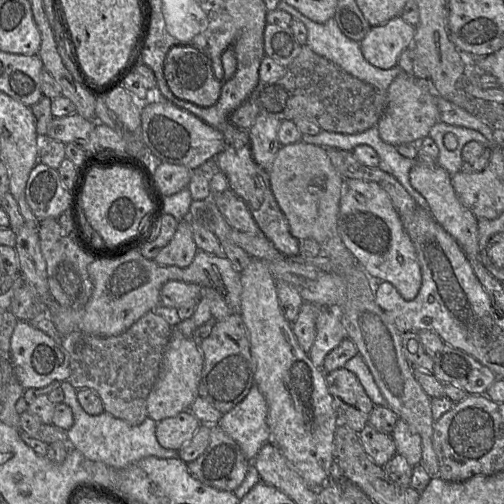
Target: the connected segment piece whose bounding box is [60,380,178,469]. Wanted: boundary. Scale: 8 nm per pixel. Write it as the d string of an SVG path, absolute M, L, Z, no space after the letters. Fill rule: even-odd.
M68 380L61 383L64 393L63 402L73 413L73 425L66 431L72 448L79 450L87 459L102 462L115 469L123 469L145 457L178 458L178 451L163 448L156 438L156 425L153 419L147 417L139 425L131 425L125 420L116 418L104 411L99 415L89 415L81 407L77 399L77 390Z

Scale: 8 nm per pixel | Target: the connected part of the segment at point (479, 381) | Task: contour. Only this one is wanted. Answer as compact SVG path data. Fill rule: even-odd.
M445 343L434 360L434 376L443 384L454 384L468 394L486 394L498 378L496 374L466 352Z

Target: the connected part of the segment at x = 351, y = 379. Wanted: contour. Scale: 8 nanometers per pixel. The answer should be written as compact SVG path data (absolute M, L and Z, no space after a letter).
M345 368L325 373L338 424L360 433L375 407L357 376Z

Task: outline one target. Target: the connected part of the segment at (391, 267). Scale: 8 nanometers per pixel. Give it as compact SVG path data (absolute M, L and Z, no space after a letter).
M344 179L338 231L347 249L372 280L391 283L406 301L417 297L422 285L422 273L416 251L389 195L380 185L359 179Z

